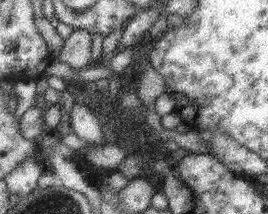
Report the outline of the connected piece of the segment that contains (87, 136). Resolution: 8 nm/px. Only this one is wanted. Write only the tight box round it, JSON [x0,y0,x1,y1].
[68,104,105,146]

